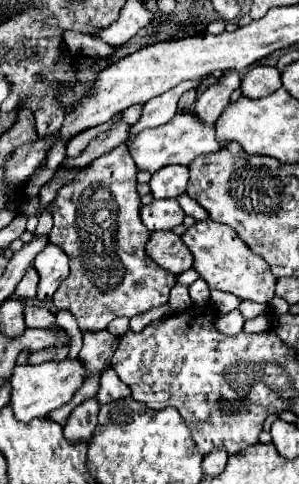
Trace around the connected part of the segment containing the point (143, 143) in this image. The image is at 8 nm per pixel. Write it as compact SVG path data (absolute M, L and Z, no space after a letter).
M192 111L176 113L174 119L170 119L166 125L158 125L152 129L140 131L130 143L128 151L136 161L136 167L148 173L156 173L158 169L166 165L190 165L190 159L194 161L198 155L208 155L214 151L220 151L220 143L214 139L214 127L206 127L206 123L198 123L194 119Z

